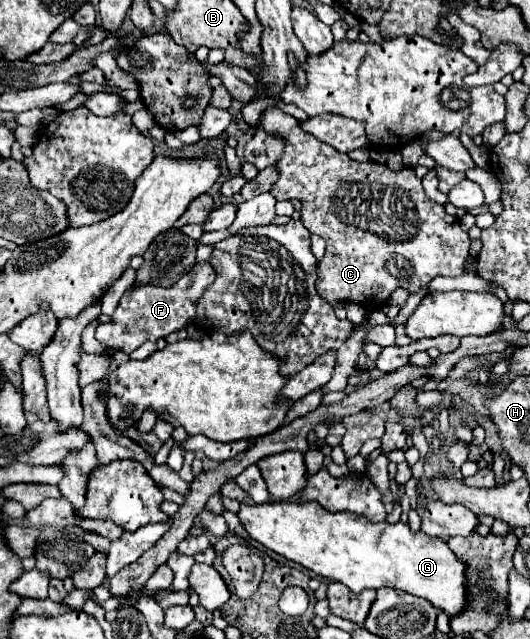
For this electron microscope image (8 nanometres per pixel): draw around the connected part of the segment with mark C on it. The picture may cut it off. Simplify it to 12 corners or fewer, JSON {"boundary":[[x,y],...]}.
{"boundary":[[267,107],[271,187],[323,237],[317,293],[373,311],[457,277],[469,235],[411,167]]}

